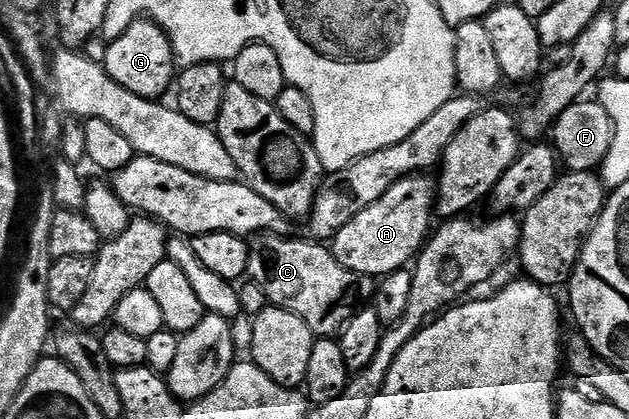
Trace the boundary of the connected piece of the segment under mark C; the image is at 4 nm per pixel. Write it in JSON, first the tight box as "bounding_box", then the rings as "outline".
{"bounding_box":[246,233,376,339],"outline":[[[264,233],[255,236],[249,242],[250,254],[246,272],[249,280],[264,291],[267,302],[275,309],[288,311],[290,316],[304,319],[306,326],[313,331],[315,338],[330,339],[341,334],[347,323],[373,298],[376,288],[375,278],[360,275],[348,267],[344,267],[335,259],[333,252],[325,244],[313,239],[301,241],[295,235],[281,235],[279,233]]]}

